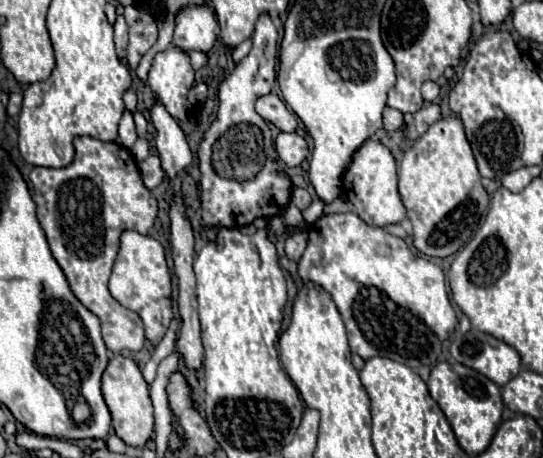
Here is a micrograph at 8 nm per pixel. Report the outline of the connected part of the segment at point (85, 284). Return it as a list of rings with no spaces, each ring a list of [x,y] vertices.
[[[76,137],[74,149],[76,155],[68,167],[34,167],[30,171],[38,221],[48,237],[54,259],[70,283],[72,293],[100,319],[106,347],[114,353],[136,353],[146,341],[142,319],[110,295],[108,279],[120,247],[120,233],[132,229],[146,235],[158,215],[158,203],[140,183],[136,159],[124,145],[116,141],[104,143],[94,137]]]

